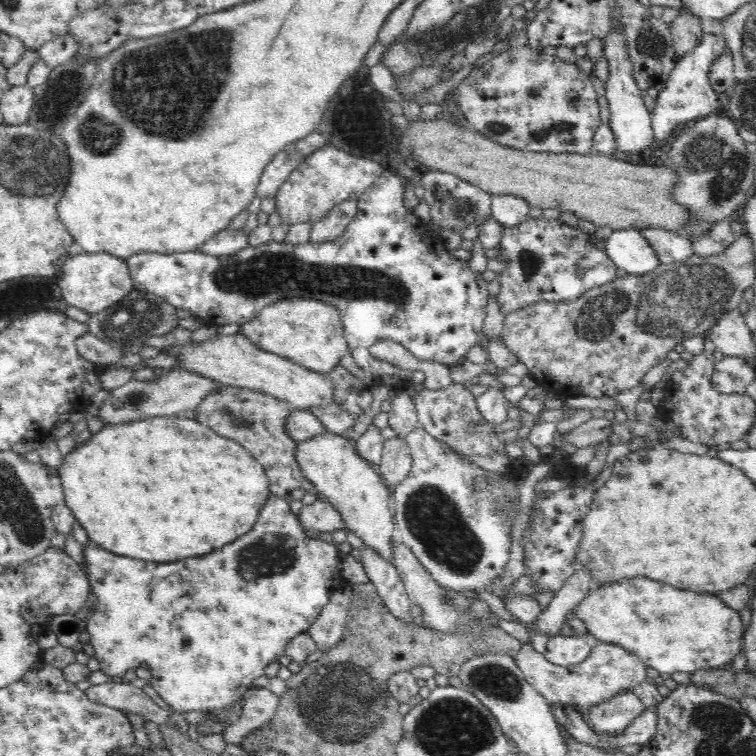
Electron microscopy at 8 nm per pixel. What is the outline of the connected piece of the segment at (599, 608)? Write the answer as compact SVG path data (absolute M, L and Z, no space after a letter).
M646 576L622 578L622 580L616 580L616 582L606 582L606 584L602 584L602 586L597 585L590 589L587 592L586 597L582 598L582 600L570 612L571 617L578 618L586 624L586 627L588 627L587 634L594 636L599 642L620 646L623 650L626 650L628 653L632 653L635 656L638 654L638 656L640 656L640 662L646 667L651 667L656 669L659 673L664 672L670 675L673 672L689 672L692 674L696 670L716 672L722 667L730 666L735 656L742 650L741 643L743 642L743 636L745 634L739 614L736 613L735 610L732 610L732 608L728 608L722 600L718 600L718 598L714 598L714 596L692 594L690 590L678 590L678 588L666 586L666 584L662 584L662 582L654 582L652 578L646 578Z

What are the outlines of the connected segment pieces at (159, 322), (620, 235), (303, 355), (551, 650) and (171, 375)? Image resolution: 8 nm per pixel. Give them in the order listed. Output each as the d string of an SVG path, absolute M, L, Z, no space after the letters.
M133 288L126 298L118 300L114 306L105 310L105 314L98 312L90 315L86 323L88 332L100 338L102 342L108 340L114 344L125 344L130 340L141 341L149 336L164 336L178 327L178 322L180 318L176 314L176 308L170 306L164 298Z
M615 230L605 243L611 261L628 275L642 276L660 265L654 249L639 230Z
M291 298L273 302L256 318L240 325L239 332L250 337L258 347L325 376L350 354L338 309L316 299Z
M558 636L549 637L545 658L557 666L574 666L584 662L592 646L586 642L586 636Z
M174 367L165 370L161 375L155 377L150 382L140 381L136 378L130 380L113 390L98 412L97 419L103 426L116 424L126 424L128 422L142 421L153 417L173 417L184 414L186 410L196 410L199 402L217 386L218 382L214 382L209 378L197 376L194 372L185 372L180 368Z

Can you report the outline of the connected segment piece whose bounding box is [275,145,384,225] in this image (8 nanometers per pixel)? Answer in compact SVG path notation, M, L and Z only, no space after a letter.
M327 145L306 157L278 189L275 197L276 211L280 214L282 223L295 225L306 222L313 225L334 209L334 206L349 199L357 201L383 172L382 164L370 158L354 156L340 148Z

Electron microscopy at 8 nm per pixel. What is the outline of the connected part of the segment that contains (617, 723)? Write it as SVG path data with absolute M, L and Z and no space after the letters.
M628 692L611 699L604 705L590 708L590 714L582 718L594 731L617 733L628 728L644 710L646 707L641 699L633 692Z

